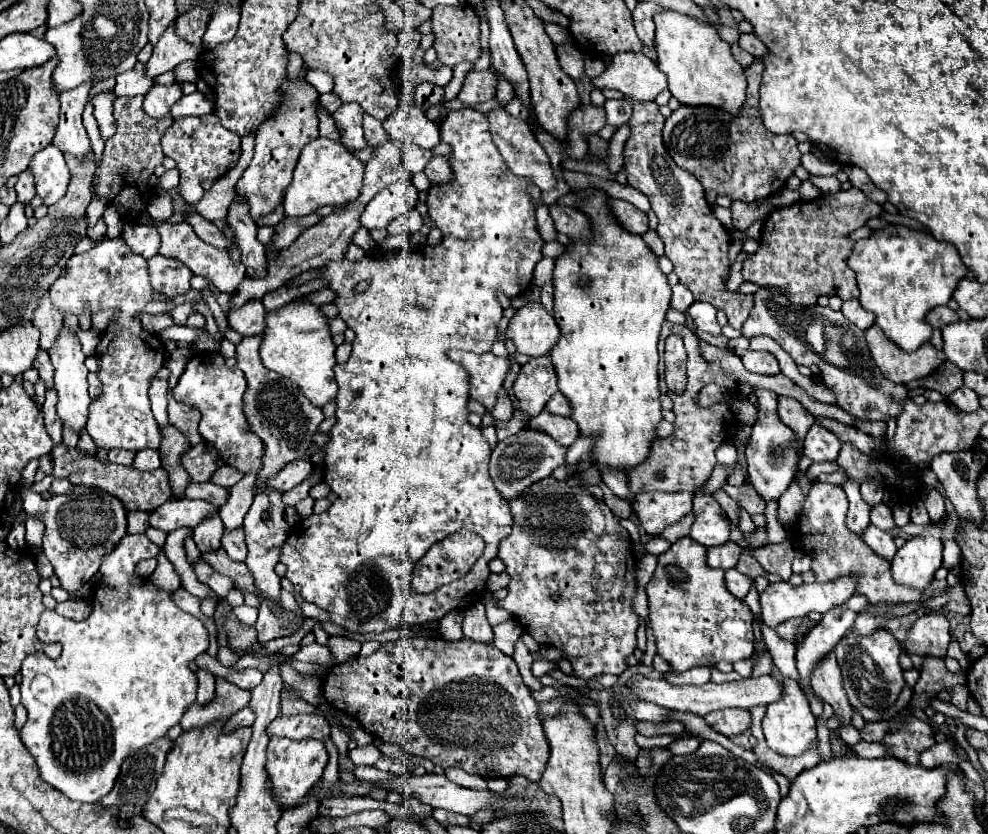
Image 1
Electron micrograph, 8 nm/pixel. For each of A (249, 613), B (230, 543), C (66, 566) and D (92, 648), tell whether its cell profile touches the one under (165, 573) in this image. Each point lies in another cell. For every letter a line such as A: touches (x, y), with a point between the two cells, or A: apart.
A: apart
B: apart
C: apart
D: touches (159, 586)

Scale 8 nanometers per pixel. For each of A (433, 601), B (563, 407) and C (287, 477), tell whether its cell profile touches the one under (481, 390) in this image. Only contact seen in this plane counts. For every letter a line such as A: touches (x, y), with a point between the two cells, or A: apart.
A: touches (462, 365)
B: apart
C: apart

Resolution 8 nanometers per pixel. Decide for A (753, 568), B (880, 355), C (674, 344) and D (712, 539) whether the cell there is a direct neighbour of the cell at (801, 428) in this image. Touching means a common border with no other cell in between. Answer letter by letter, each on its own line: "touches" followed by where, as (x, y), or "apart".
A: apart
B: apart
C: apart
D: apart

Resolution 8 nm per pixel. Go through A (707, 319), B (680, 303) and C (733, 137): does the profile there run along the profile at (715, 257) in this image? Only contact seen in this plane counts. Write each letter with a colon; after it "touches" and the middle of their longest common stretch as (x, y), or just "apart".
A: touches (707, 302)
B: touches (688, 290)
C: touches (674, 160)

